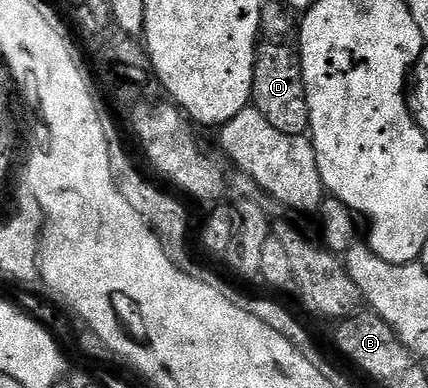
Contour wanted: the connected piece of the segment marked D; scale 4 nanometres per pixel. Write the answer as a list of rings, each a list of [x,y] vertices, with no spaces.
[[[263,42],[256,49],[251,101],[254,109],[259,110],[261,116],[265,116],[269,124],[273,124],[273,128],[286,134],[306,135],[310,131],[311,113],[305,96],[303,66],[292,47]]]

